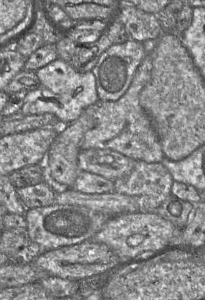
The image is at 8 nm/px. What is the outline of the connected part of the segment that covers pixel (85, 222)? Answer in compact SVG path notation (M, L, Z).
M53 204L47 207L28 209L25 218L30 238L45 252L92 239L111 216L82 206Z

